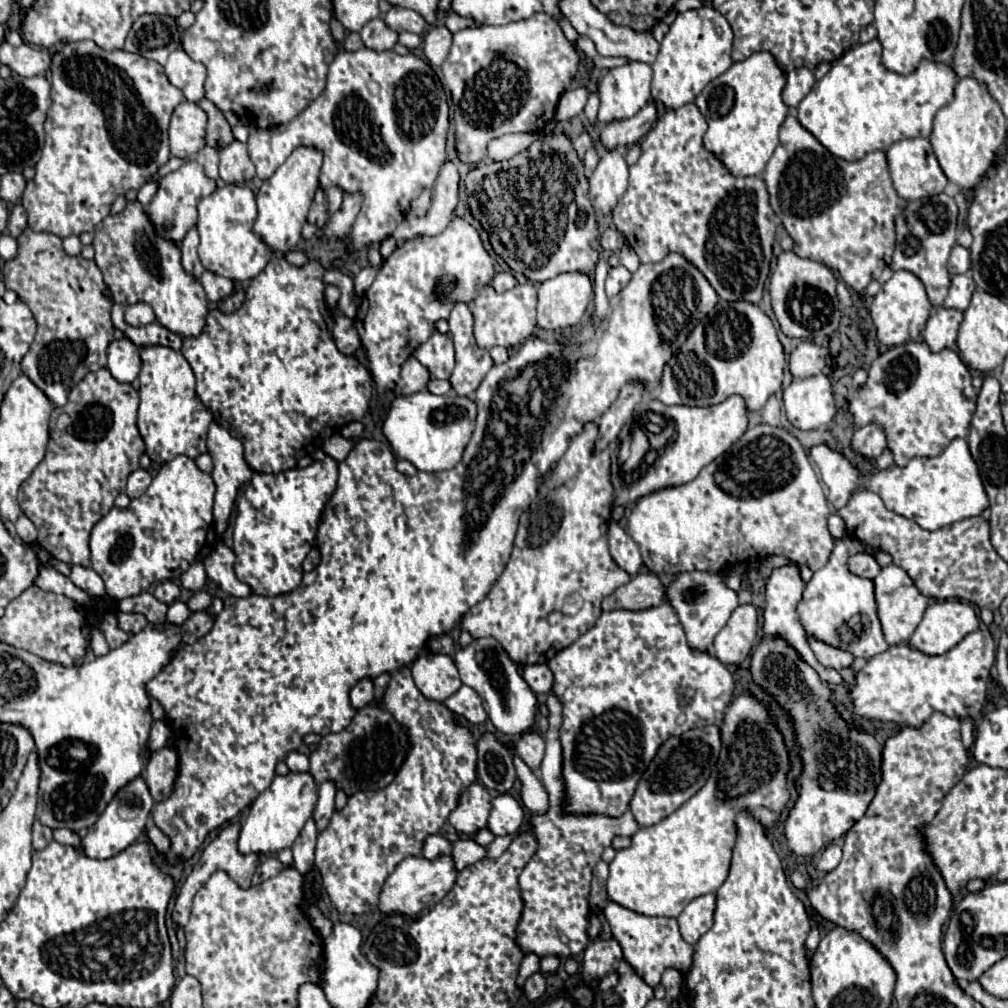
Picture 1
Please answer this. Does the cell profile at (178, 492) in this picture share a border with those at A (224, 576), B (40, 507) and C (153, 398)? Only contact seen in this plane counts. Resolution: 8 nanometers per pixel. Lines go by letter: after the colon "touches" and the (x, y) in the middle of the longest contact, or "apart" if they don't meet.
A: touches (211, 552)
B: touches (90, 533)
C: touches (176, 456)

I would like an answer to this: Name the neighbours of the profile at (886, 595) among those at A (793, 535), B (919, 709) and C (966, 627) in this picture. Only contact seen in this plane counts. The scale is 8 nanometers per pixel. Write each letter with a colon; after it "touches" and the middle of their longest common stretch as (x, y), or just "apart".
A: apart
B: touches (899, 644)
C: touches (920, 621)

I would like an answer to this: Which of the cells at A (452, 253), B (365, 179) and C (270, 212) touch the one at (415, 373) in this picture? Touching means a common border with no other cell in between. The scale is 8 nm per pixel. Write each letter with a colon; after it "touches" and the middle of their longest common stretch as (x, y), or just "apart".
A: touches (399, 371)
B: apart
C: apart

